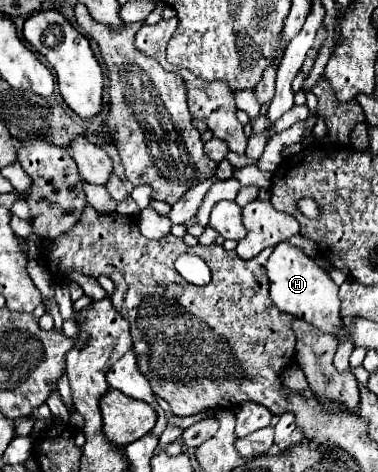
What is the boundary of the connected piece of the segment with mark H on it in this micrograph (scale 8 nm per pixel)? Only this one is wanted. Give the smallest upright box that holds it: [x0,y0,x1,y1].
[267,241,341,337]

